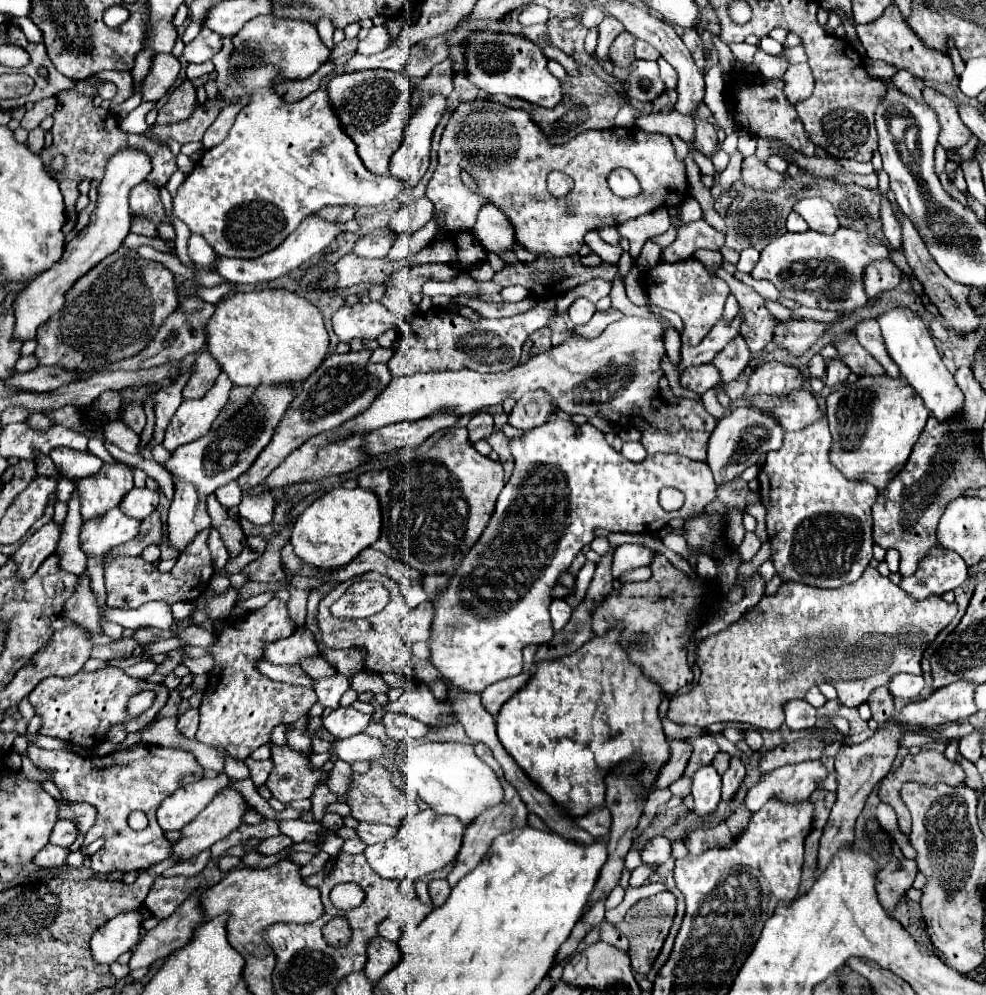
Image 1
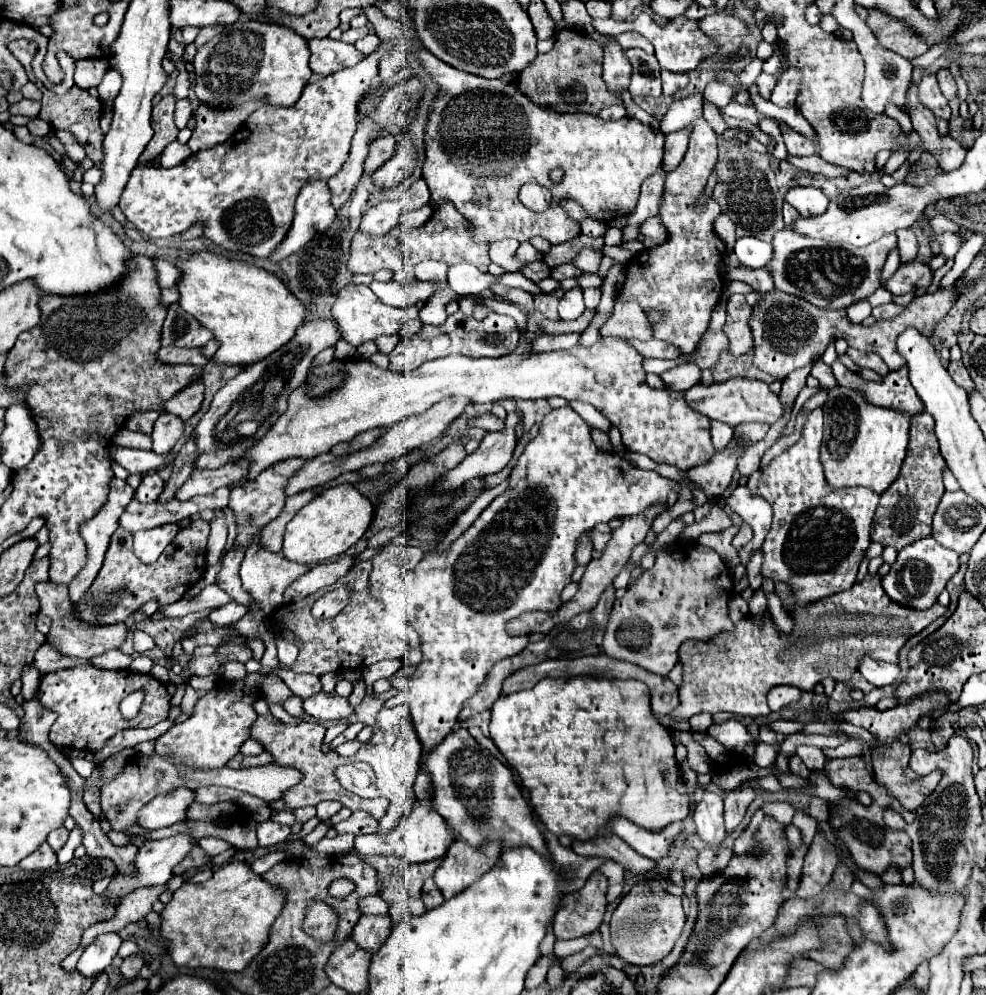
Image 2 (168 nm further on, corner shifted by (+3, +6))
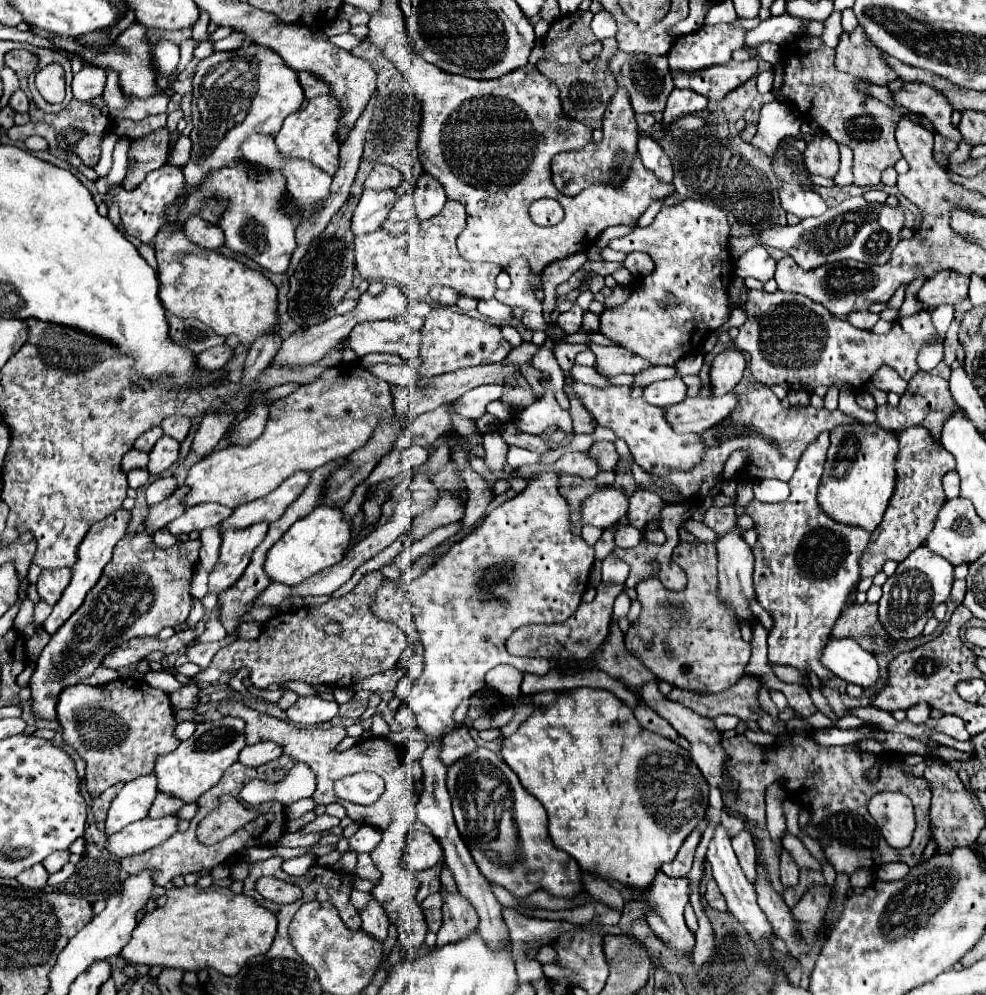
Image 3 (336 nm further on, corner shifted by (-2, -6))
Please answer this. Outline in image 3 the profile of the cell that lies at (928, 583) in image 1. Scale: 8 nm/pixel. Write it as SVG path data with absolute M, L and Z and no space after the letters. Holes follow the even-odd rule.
M918 547L904 561L900 561L896 573L882 585L884 595L878 603L878 617L884 631L894 639L912 639L922 635L926 621L932 617L932 603L944 603L952 589L952 569L954 567L948 561L926 547Z

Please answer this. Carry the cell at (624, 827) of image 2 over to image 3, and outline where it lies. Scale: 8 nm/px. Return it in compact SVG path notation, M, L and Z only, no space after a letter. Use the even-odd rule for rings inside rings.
M700 823L696 827L696 831L692 831L692 835L688 835L688 839L684 841L684 845L680 847L676 859L668 865L662 867L662 871L668 875L668 877L686 877L692 869L692 861L694 861L694 853L696 853L696 847L700 843L700 837L702 837L702 829L704 829L704 823Z

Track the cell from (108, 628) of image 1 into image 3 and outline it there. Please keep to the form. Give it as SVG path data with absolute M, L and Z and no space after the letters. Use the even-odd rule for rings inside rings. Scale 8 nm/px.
M118 509L116 513L112 513L112 515L108 515L108 517L104 517L102 521L96 521L90 529L88 529L88 533L84 535L84 539L82 539L82 543L78 545L78 561L72 565L72 579L70 579L70 583L68 583L68 587L64 589L64 593L62 593L62 597L58 599L58 603L54 605L54 611L48 615L48 619L44 621L44 631L46 633L54 633L54 631L58 631L58 627L80 607L80 603L84 601L84 595L96 585L96 579L102 575L102 569L104 569L104 565L110 561L110 557L112 557L112 549L114 549L114 545L124 537L124 531L126 531L126 525L128 525L128 519L130 519L130 511L124 511L124 509Z

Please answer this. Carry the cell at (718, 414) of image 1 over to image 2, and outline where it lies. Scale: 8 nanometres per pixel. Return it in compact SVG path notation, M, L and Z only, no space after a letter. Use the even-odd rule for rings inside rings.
M710 420L710 433L715 450L720 451L733 438L734 428L717 420Z

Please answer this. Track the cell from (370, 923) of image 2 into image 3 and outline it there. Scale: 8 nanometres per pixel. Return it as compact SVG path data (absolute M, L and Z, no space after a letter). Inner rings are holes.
M372 897L366 907L360 911L360 919L362 919L362 929L368 931L374 939L384 941L388 937L388 915L384 911L384 907Z

